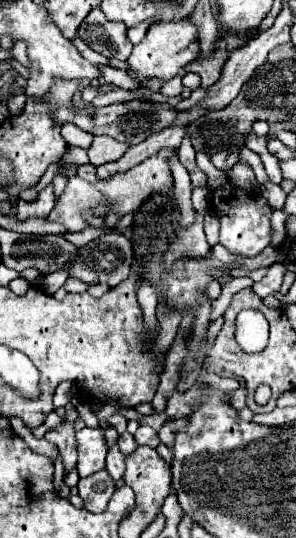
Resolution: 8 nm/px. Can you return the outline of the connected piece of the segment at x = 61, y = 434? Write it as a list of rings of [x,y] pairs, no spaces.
[[[59,425],[51,431],[47,431],[45,439],[57,445],[59,455],[63,459],[63,469],[65,469],[65,473],[69,473],[77,463],[77,447],[75,447],[73,425]]]

